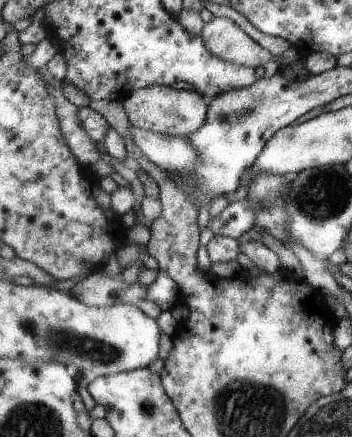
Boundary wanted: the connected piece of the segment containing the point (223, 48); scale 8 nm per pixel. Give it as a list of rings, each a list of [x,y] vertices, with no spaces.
[[[216,17],[206,24],[202,35],[205,37],[207,46],[212,54],[235,64],[259,68],[267,62],[279,61],[276,54],[261,46],[238,22],[227,17]]]

